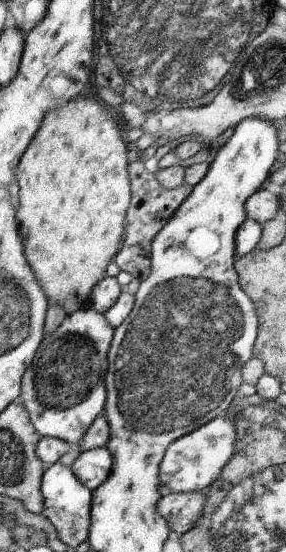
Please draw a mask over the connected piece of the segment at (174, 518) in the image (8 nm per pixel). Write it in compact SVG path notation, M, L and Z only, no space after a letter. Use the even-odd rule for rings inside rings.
M174 492L160 498L159 511L169 521L169 528L180 536L197 524L202 517L206 500L204 492Z

